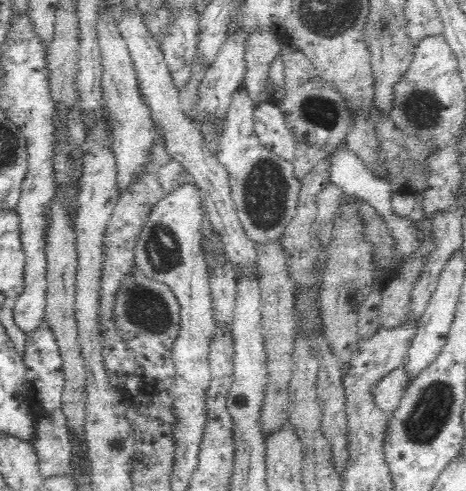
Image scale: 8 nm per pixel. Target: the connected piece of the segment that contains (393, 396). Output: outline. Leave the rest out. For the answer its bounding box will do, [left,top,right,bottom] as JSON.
[372,366,412,411]

